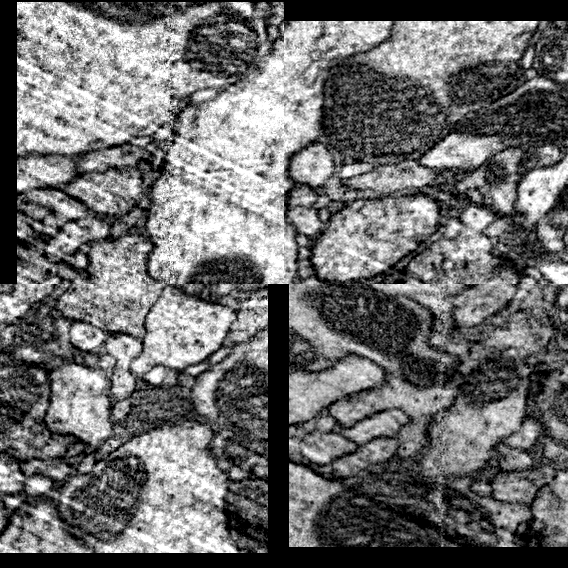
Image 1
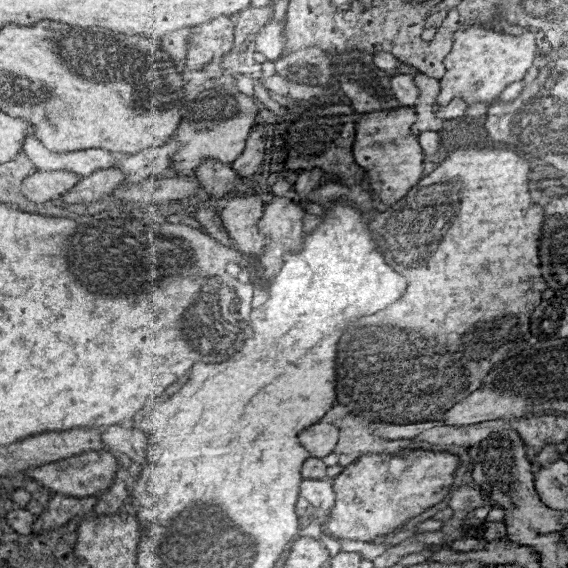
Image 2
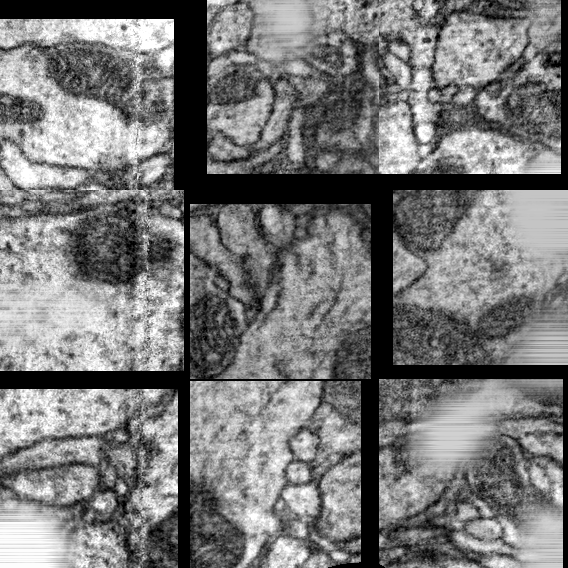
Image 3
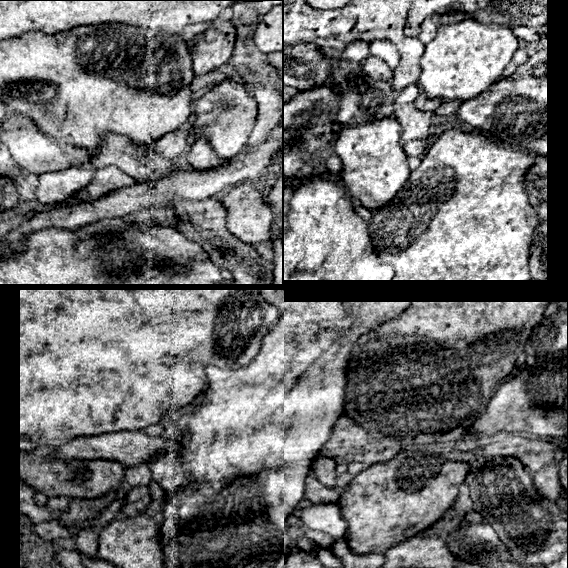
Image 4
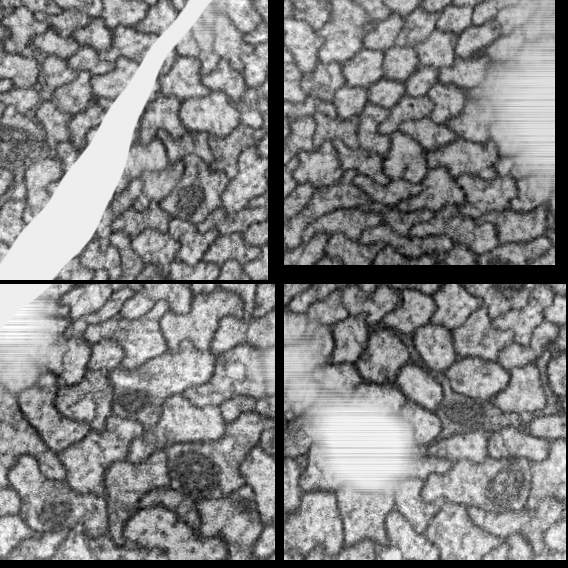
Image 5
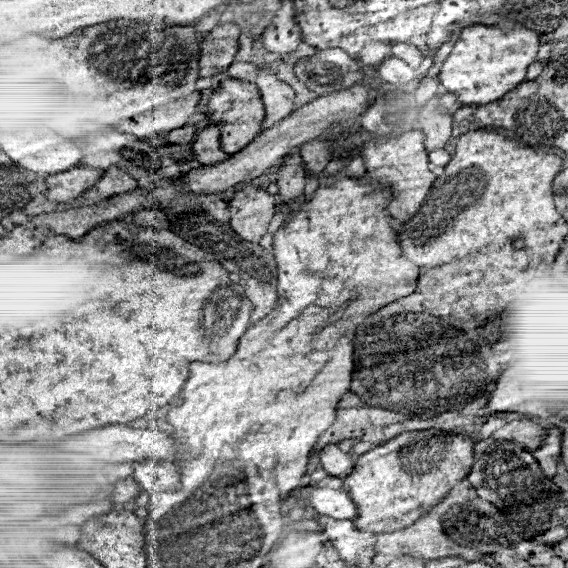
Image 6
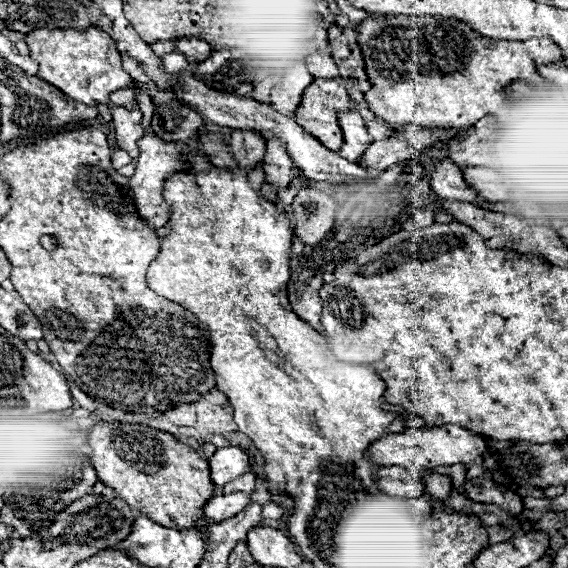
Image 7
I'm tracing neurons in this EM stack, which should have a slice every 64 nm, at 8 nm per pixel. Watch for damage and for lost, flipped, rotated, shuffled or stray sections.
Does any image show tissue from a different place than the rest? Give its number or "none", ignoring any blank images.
5

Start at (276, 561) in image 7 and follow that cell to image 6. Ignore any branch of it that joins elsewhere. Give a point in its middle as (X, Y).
(297, 552)

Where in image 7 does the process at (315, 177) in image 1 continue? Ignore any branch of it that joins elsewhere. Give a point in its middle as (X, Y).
(226, 463)

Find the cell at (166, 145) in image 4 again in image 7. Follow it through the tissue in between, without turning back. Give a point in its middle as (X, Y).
(377, 129)

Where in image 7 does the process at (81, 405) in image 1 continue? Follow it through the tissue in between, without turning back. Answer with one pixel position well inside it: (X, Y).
(157, 160)

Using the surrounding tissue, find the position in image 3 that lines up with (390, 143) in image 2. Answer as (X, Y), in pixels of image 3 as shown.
(383, 128)

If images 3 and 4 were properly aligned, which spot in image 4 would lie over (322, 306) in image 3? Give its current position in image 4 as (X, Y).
(328, 310)

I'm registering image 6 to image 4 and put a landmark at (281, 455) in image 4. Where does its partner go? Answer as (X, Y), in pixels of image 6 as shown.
(261, 449)

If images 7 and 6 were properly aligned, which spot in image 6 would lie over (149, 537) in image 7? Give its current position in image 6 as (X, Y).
(418, 537)

